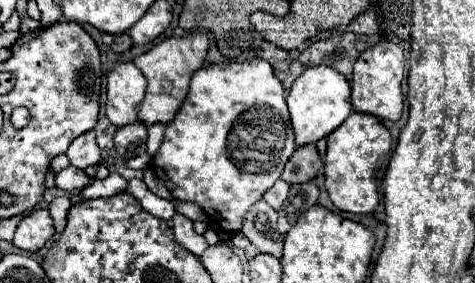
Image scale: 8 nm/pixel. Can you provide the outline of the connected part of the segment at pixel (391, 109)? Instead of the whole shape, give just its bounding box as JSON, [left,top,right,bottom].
[351,41,405,121]

